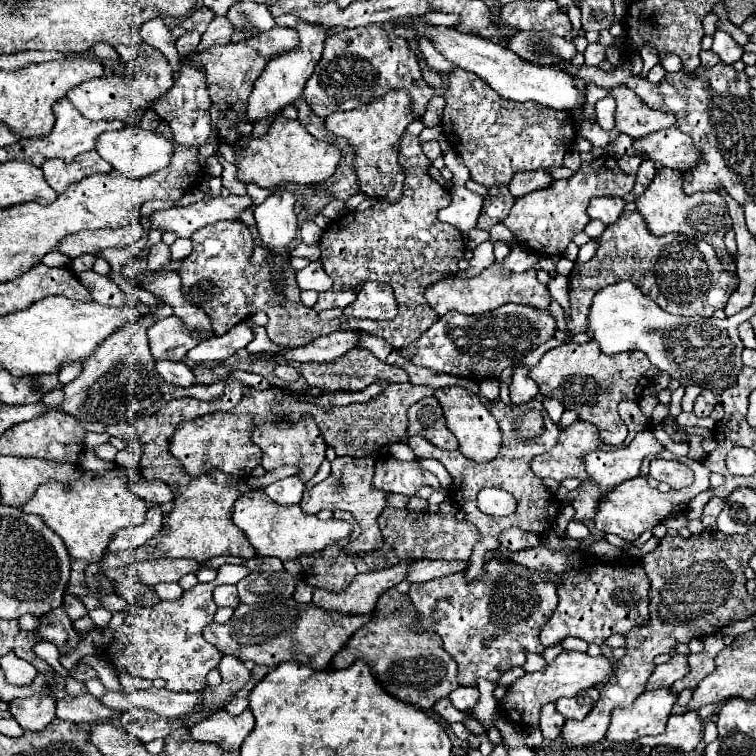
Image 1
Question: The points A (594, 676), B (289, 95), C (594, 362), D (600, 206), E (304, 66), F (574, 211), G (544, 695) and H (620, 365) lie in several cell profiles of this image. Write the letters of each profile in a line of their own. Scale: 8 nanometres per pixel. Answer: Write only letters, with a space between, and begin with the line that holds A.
A G
B E
C H
D
F

